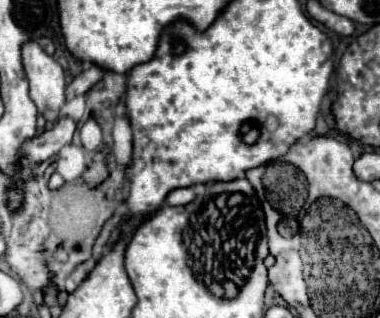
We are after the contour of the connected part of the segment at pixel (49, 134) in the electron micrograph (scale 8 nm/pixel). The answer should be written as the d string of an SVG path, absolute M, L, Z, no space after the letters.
M58 118L52 124L52 128L44 130L36 138L28 138L28 142L24 142L24 154L28 154L28 158L24 158L24 166L54 158L64 144L72 142L74 128L76 128L74 120Z

